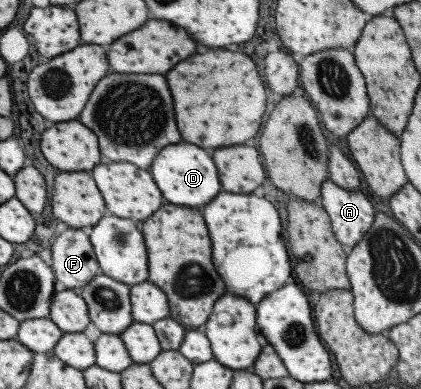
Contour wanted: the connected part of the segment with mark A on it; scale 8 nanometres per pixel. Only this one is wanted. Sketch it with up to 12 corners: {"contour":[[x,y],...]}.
{"contour":[[324,180],[317,204],[348,254],[375,211],[360,191]]}

